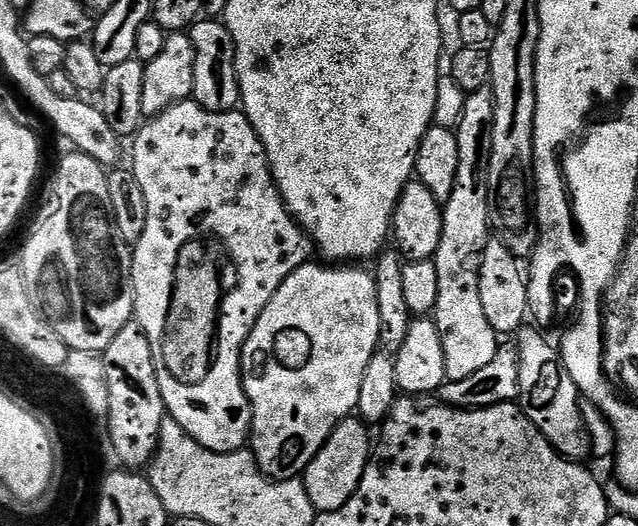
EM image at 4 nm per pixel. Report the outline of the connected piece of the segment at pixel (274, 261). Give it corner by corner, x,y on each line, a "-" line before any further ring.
187,100
160,112
160,116
149,119
137,134
133,135
134,163
132,169
136,180
140,180
140,188
144,192
144,200
148,204
148,224
144,224
144,236
133,243
130,260
130,283
134,289
133,321
144,328
144,336
148,336
148,344
152,348
152,360
156,364
156,380
160,384
160,396
166,405
166,413
196,444
200,444
213,454
234,454
243,449
250,440
252,424
252,408
242,383
242,349
264,308
268,308
268,300
276,296
276,288
292,276
296,268
300,268
312,258
312,243
306,231
298,221
286,210
284,200
278,191
278,185
270,171
270,162
264,152
264,144
260,136
252,128
241,109
228,112
208,112
200,108
200,104

